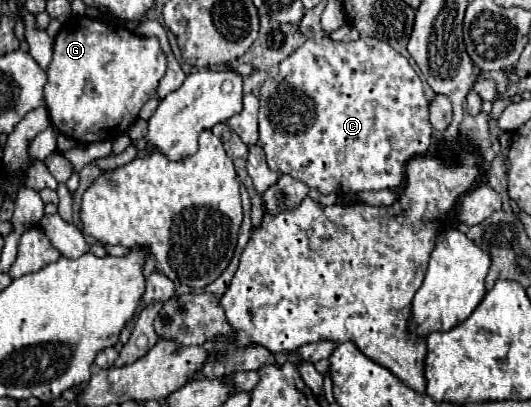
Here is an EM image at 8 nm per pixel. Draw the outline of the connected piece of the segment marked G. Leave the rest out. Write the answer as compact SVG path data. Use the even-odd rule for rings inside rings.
M74 16L70 18L54 40L54 58L48 66L48 84L44 86L46 108L54 130L76 140L78 144L92 144L102 140L116 140L136 122L140 108L156 96L156 86L168 70L168 58L158 38L134 36L124 28L110 28L104 22Z

